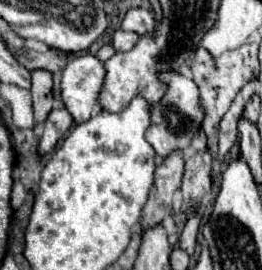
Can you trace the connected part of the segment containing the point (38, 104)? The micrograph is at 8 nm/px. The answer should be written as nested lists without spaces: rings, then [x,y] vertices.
[[[33,71],[33,85],[31,85],[31,93],[33,93],[33,111],[35,111],[35,125],[43,123],[49,115],[49,111],[53,109],[53,81],[51,81],[51,73],[49,71]]]

